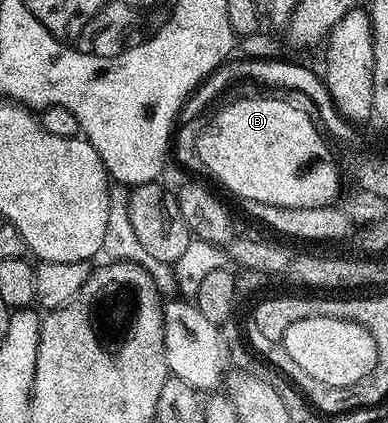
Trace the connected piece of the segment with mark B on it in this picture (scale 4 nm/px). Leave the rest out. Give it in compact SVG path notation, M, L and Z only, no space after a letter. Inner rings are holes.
M241 97L225 105L208 119L197 134L195 157L202 167L225 189L245 201L267 203L275 207L313 208L332 206L337 192L342 192L338 162L329 154L327 137L318 122L281 97Z

